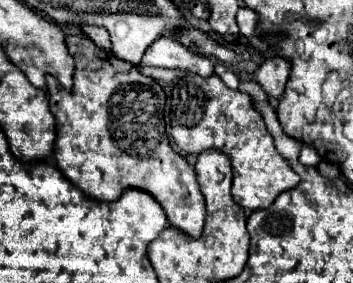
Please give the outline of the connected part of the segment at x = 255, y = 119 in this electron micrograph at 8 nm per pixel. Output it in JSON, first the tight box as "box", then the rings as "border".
{"box":[170,74,300,208],"border":[[[188,74],[174,84],[170,126],[172,140],[184,154],[200,154],[214,148],[230,158],[234,174],[232,198],[242,208],[268,208],[278,194],[296,188],[300,182],[300,176],[276,152],[274,140],[260,112],[252,106],[250,96],[240,90],[230,90],[216,74],[210,78]]]}

